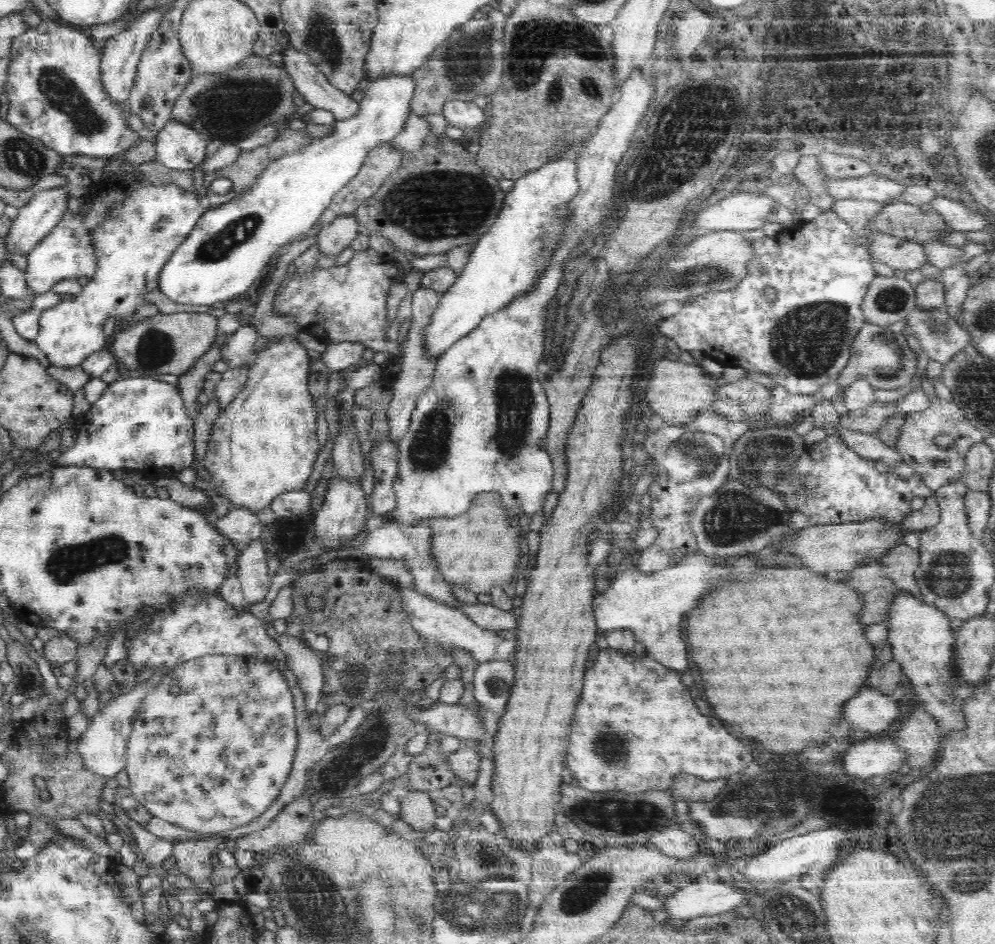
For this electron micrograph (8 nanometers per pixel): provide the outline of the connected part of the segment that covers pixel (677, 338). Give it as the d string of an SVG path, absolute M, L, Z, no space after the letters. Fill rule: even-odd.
M833 211L822 213L809 222L798 222L795 225L786 225L775 236L756 239L751 242L753 246L753 257L749 260L747 275L733 289L725 291L708 292L697 296L694 301L686 301L682 309L675 315L662 318L656 322L656 328L664 336L674 340L682 351L701 350L704 358L712 358L722 364L722 366L740 366L748 371L756 371L767 374L778 386L783 386L790 394L812 394L818 392L824 385L834 382L839 377L842 369L846 366L848 358L850 358L850 347L854 338L858 336L860 327L866 323L860 304L866 296L866 290L872 282L872 278L876 276L876 271L872 266L872 260L868 254L868 250L857 240L855 230L852 230L847 222ZM766 288L774 288L776 290L776 298L767 300L764 297Z

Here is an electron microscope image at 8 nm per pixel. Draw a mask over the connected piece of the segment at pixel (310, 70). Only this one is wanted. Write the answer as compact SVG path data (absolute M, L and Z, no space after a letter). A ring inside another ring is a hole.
M289 47L282 58L283 67L304 102L314 109L329 110L336 121L352 118L358 112L359 103L328 83L321 70L306 54Z

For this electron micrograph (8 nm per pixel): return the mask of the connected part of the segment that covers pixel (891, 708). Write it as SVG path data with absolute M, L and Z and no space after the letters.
M862 688L850 702L846 702L842 720L854 730L878 734L888 730L889 724L899 715L899 701L877 690Z

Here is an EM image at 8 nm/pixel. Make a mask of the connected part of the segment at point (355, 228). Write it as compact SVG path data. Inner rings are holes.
M354 214L335 218L315 232L320 254L338 256L352 244L359 233L359 222Z

